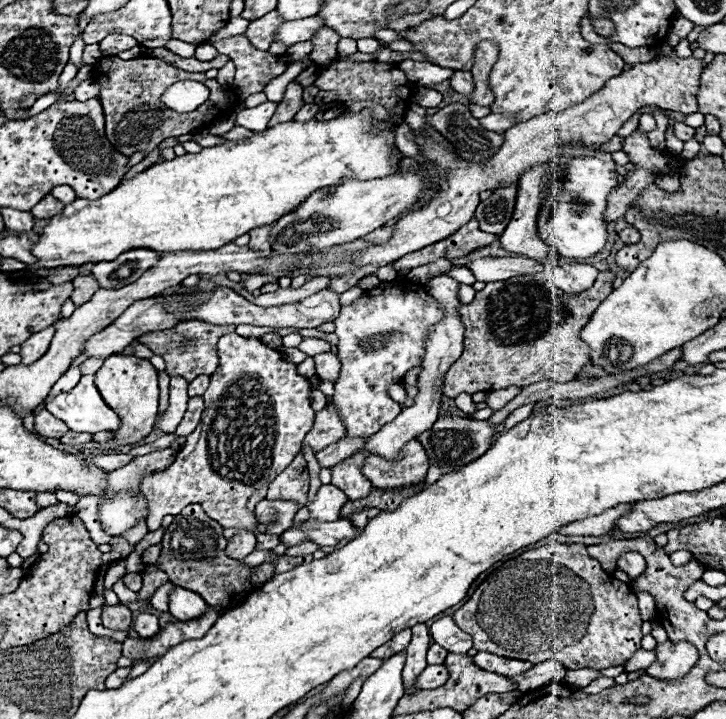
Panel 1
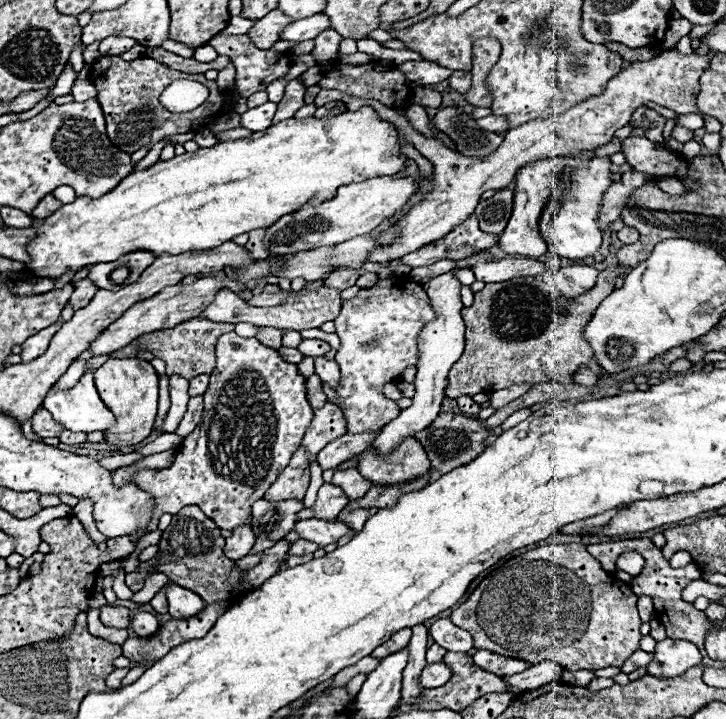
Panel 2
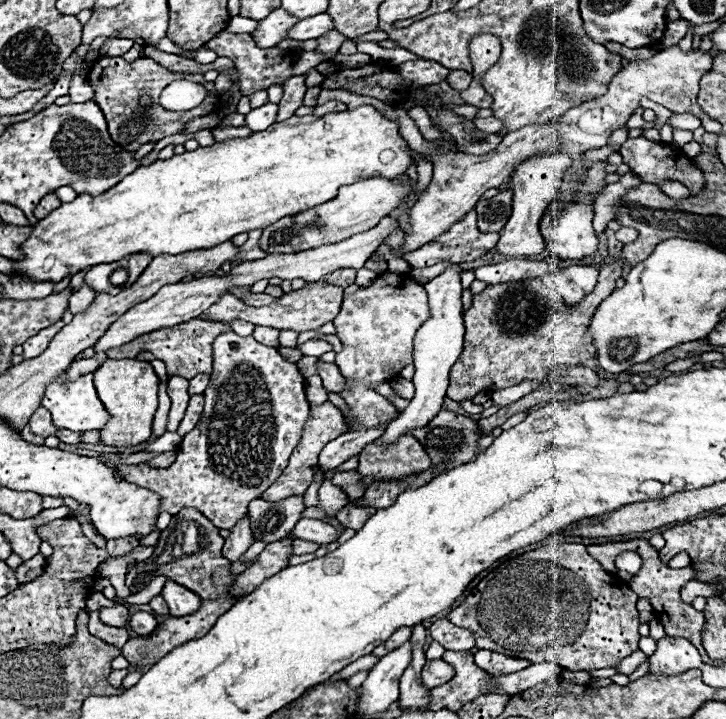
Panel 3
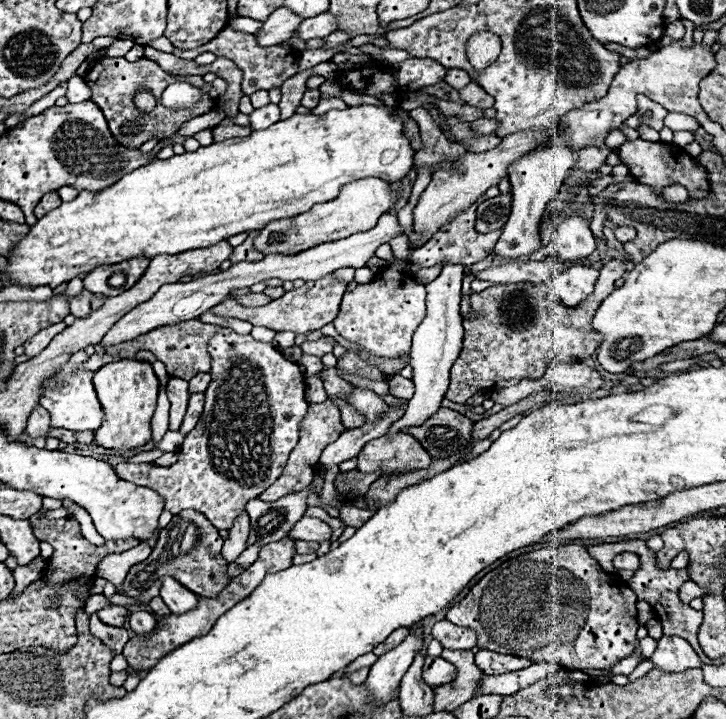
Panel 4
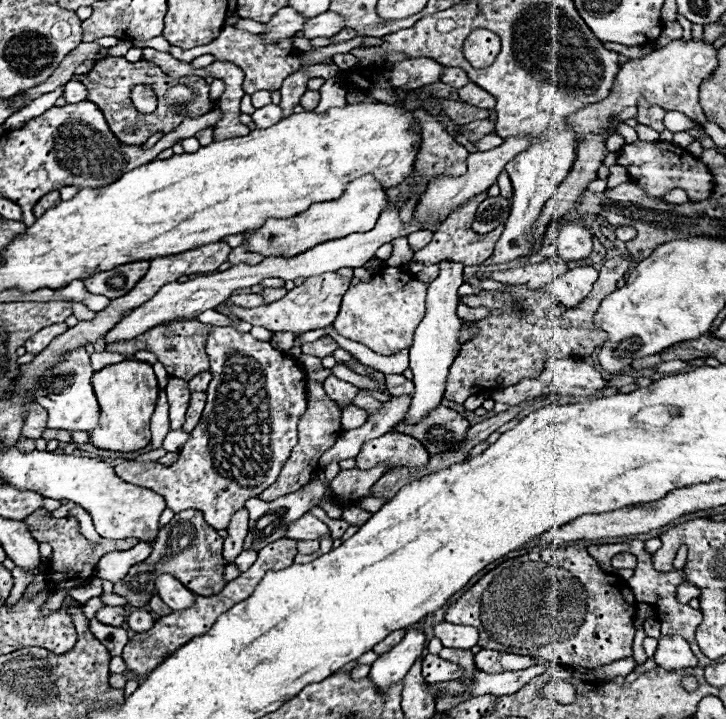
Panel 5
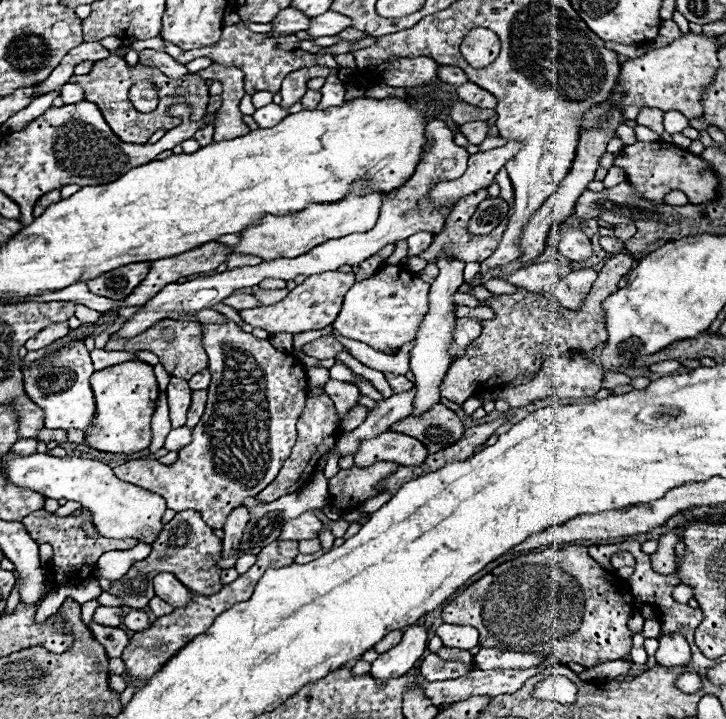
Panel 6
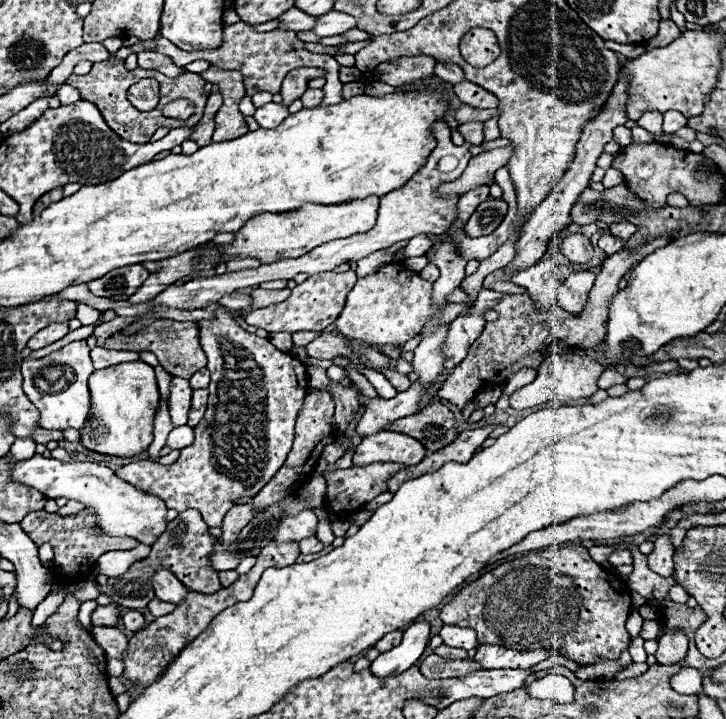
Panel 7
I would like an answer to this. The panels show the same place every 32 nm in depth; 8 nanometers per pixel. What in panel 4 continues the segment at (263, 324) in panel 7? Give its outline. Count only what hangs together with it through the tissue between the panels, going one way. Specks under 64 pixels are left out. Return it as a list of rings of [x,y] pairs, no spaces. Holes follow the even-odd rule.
[[[326,274],[320,280],[310,280],[302,288],[294,288],[294,290],[286,292],[282,298],[272,300],[266,306],[258,306],[258,308],[240,306],[232,296],[228,296],[218,306],[212,306],[210,312],[216,316],[222,316],[222,318],[240,318],[240,320],[246,320],[254,326],[266,326],[266,328],[276,330],[276,332],[292,330],[296,334],[302,334],[302,332],[320,330],[322,326],[332,322],[340,310],[340,302],[342,302],[344,292],[346,292],[346,284],[334,280],[332,274]]]

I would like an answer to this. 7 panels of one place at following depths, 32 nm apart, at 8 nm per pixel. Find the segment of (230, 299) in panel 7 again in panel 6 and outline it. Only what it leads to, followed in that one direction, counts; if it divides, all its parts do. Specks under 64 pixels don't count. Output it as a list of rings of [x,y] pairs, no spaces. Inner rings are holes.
[[[232,294],[232,296],[224,298],[224,304],[232,306],[236,310],[242,310],[242,308],[256,308],[260,302],[258,302],[258,298],[254,298],[254,294]]]

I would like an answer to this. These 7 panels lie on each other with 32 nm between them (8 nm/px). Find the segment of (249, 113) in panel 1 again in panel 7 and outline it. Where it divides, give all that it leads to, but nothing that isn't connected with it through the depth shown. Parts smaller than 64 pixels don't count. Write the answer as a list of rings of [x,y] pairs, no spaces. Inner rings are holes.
[[[270,102],[270,104],[262,106],[262,108],[256,108],[254,118],[256,118],[256,122],[258,122],[262,128],[276,128],[288,114],[290,114],[290,112],[288,112],[286,106]]]

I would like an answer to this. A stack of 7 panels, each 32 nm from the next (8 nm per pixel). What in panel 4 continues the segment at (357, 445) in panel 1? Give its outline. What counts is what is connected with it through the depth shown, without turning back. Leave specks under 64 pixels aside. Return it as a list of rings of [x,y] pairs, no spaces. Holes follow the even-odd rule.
[[[392,406],[392,410],[382,420],[378,420],[376,424],[364,424],[362,428],[346,430],[344,434],[338,436],[338,440],[334,440],[330,446],[326,446],[322,450],[322,456],[320,456],[318,464],[324,470],[328,470],[332,466],[338,466],[340,462],[346,462],[346,460],[358,456],[360,450],[364,448],[364,444],[368,444],[374,438],[384,436],[388,432],[388,426],[392,422],[396,422],[396,418],[400,418],[402,414],[404,414],[404,408]]]

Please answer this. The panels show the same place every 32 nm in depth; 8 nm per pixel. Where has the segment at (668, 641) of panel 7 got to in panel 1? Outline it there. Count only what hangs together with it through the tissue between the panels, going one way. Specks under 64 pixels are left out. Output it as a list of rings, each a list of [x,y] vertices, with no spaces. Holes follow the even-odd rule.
[[[688,642],[658,644],[656,652],[656,662],[646,670],[646,674],[660,680],[680,680],[698,662],[698,652]]]

